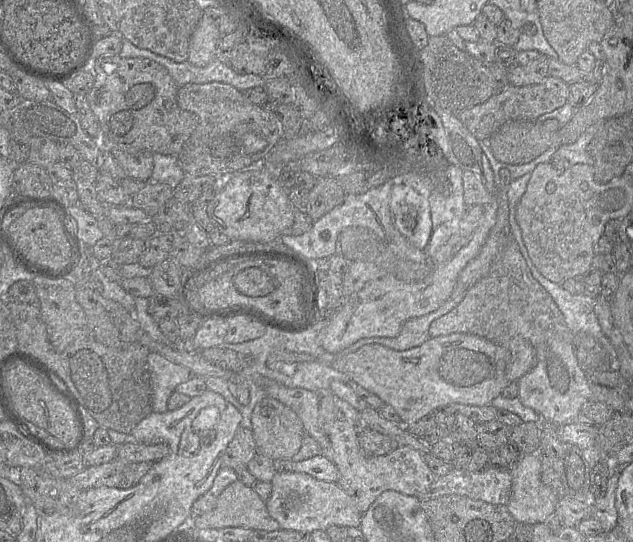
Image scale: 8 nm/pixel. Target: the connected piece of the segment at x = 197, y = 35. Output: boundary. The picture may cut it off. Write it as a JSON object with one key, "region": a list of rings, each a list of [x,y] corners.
{"region":[[[202,16],[189,43],[188,62],[197,67],[204,67],[215,60],[215,52],[221,33],[212,17]]]}

